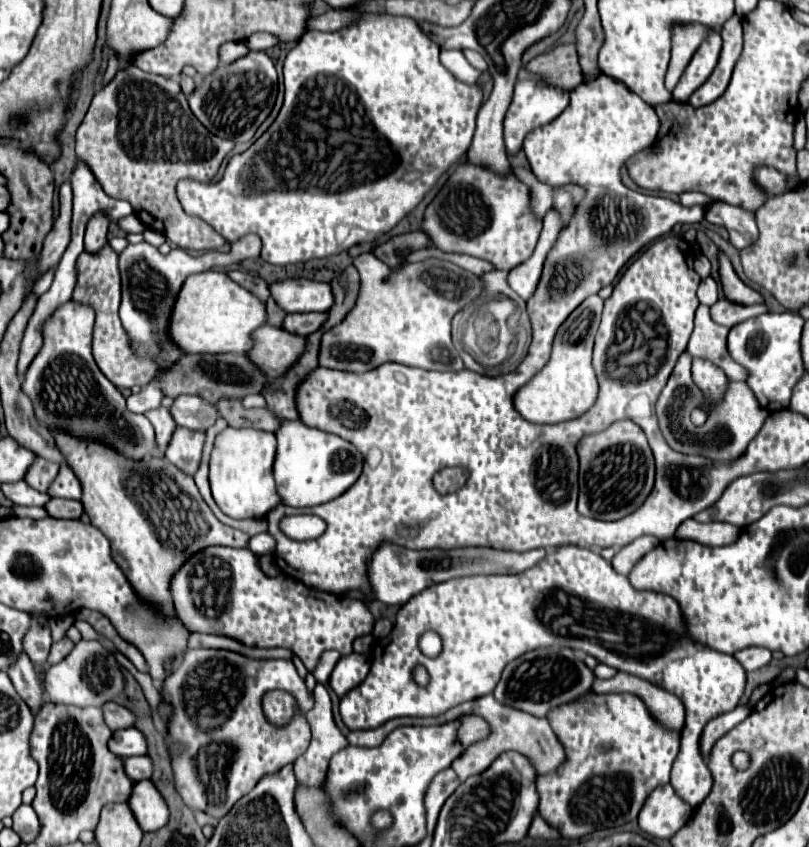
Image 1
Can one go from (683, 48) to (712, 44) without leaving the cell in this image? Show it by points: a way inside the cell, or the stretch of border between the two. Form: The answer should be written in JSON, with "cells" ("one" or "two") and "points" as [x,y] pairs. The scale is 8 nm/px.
{"cells":"two","points":[[672,91],[679,83],[693,54],[701,45],[701,42],[708,36],[709,30]]}

